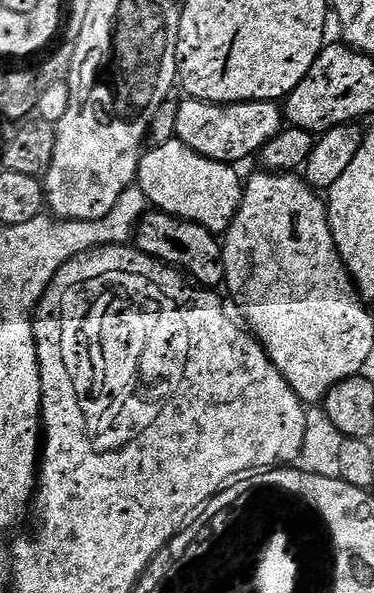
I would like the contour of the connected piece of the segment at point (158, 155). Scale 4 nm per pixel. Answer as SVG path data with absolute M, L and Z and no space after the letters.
M176 137L142 154L137 186L156 210L200 223L213 234L223 235L237 216L244 195L243 179L235 170L232 164L211 160Z

